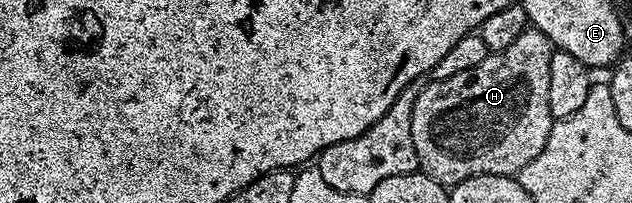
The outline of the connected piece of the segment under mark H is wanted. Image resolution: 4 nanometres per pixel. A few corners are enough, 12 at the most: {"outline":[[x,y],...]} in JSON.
{"outline":[[554,44],[431,80],[412,111],[419,170],[453,187],[513,177],[548,143]]}

